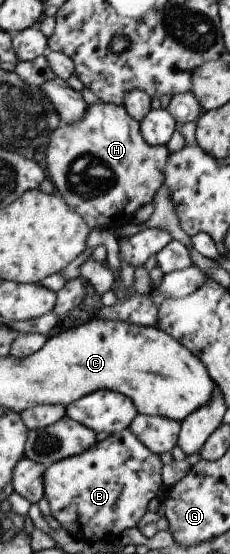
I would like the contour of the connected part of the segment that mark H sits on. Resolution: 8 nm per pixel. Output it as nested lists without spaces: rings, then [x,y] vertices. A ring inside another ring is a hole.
[[[102,103],[88,105],[84,116],[75,123],[58,125],[47,138],[44,147],[46,170],[56,194],[83,218],[89,229],[96,227],[117,229],[132,222],[132,215],[142,205],[148,204],[163,184],[163,168],[169,157],[165,145],[149,146],[141,137],[136,122],[120,105]]]

